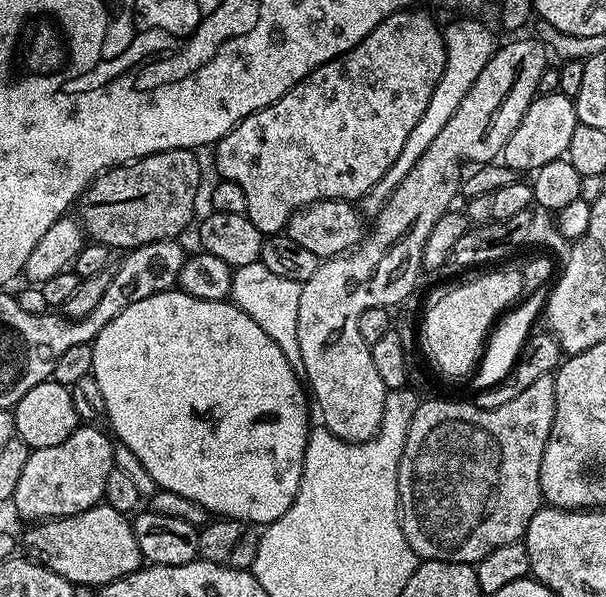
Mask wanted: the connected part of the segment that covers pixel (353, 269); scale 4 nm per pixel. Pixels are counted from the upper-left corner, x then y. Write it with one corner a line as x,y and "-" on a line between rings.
524,37
509,45
501,44
490,63
482,67
478,79
474,79
474,87
466,91
466,99
458,103
458,111
450,115
446,127
442,127
422,159
402,181
398,191
390,195
386,207
382,207
374,219
376,226
367,230
364,240
355,249
321,260
318,271
301,284
298,299
300,364
315,408
317,405
324,416
323,428
335,437
343,441
369,441
380,429
386,407
389,390
374,367
370,346
358,331
358,315
388,301
406,300
422,277
422,273
406,273
406,281
402,283
380,283
372,279
374,263
422,209
436,203
440,209
457,200
462,178
469,167
495,162
503,154
506,139
514,135
514,127
522,123
526,107
538,96
540,80
549,65
548,53
540,41

